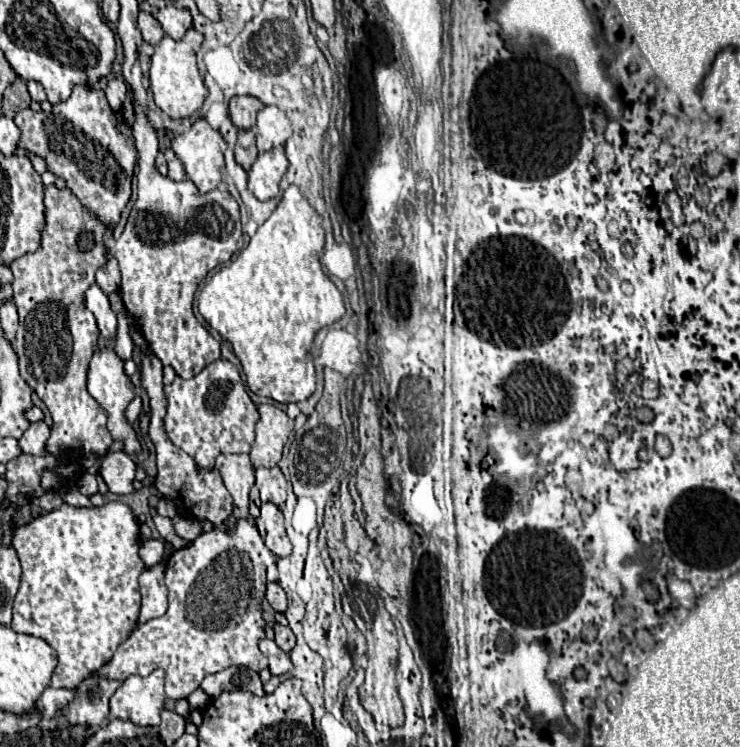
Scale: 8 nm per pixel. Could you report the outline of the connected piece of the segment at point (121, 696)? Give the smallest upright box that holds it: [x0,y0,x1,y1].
[110,668,164,726]

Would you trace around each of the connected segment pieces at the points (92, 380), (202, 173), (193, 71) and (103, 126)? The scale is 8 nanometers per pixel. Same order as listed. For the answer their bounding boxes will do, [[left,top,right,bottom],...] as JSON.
[[88,348,140,454],[172,118,226,194],[150,28,208,120],[14,86,138,228]]

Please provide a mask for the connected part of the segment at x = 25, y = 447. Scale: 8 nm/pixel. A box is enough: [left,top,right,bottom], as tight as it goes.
[18,420,50,456]

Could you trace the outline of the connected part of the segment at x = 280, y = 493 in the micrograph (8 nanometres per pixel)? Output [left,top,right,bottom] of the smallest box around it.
[256,466,286,506]

